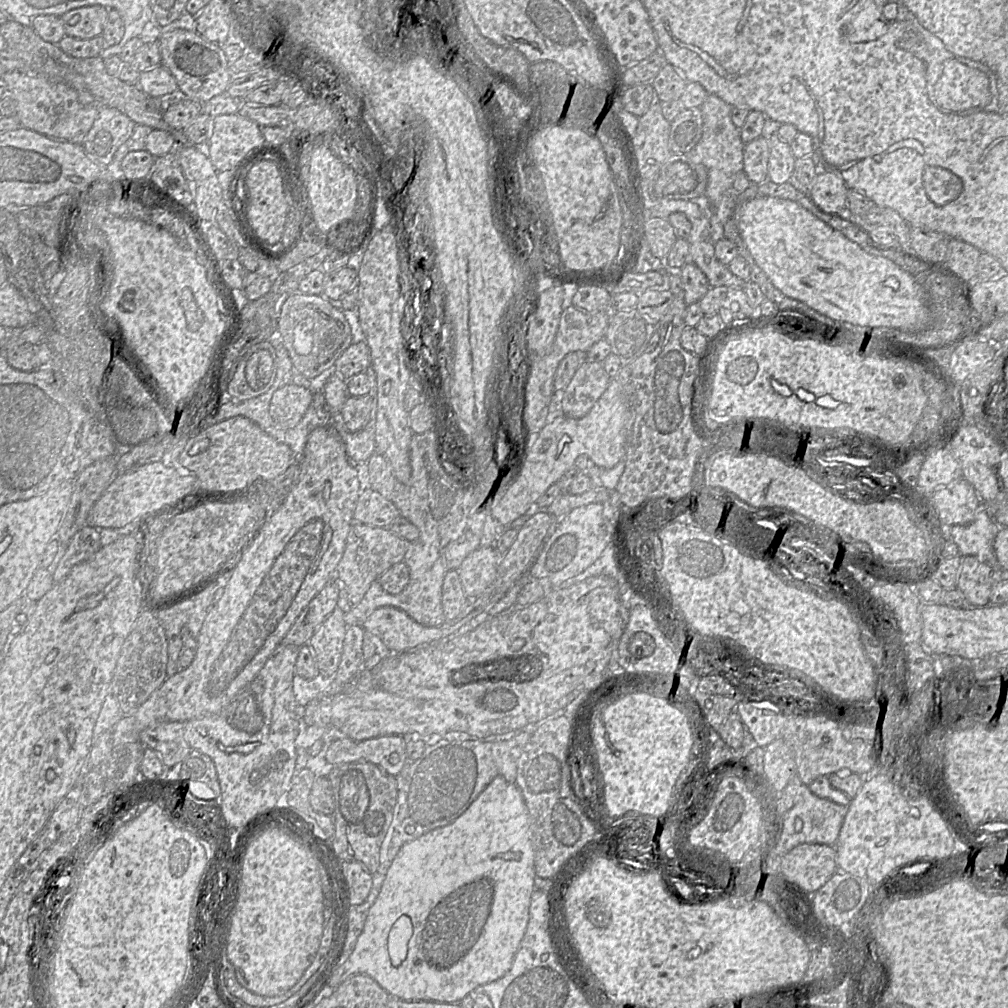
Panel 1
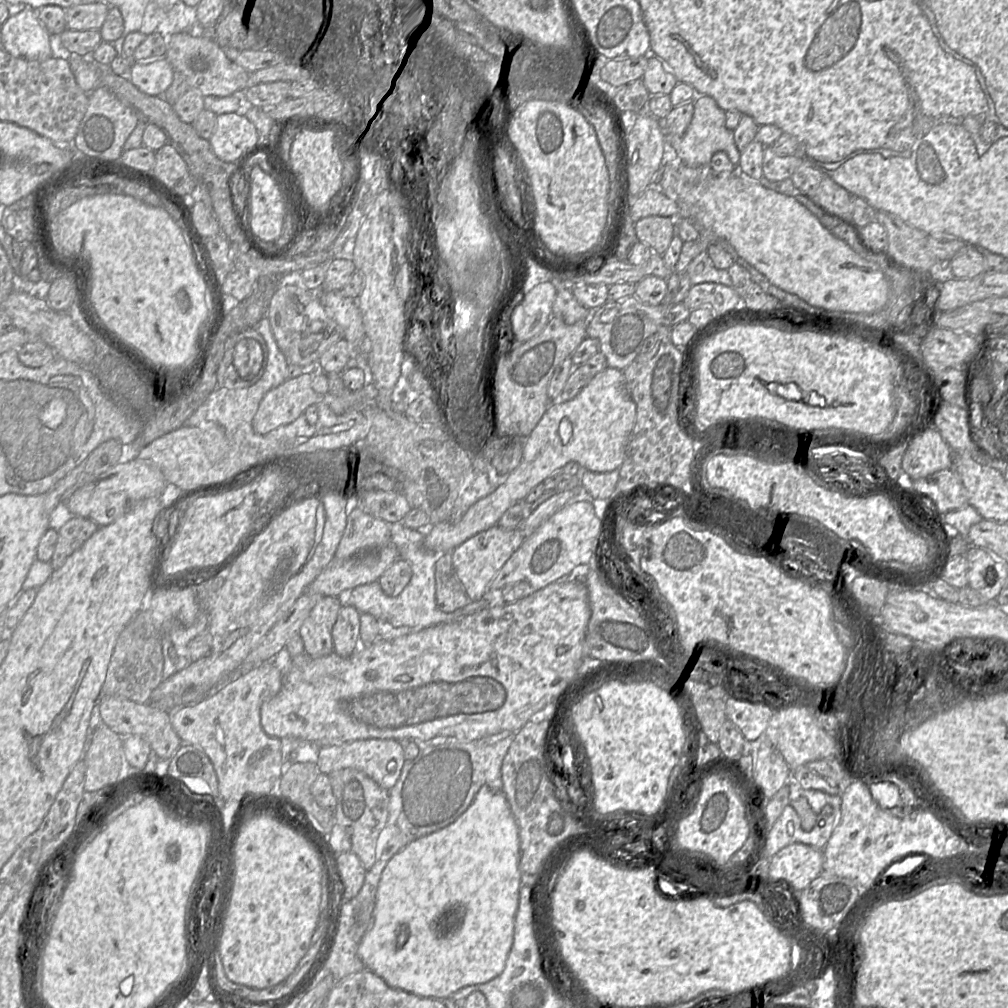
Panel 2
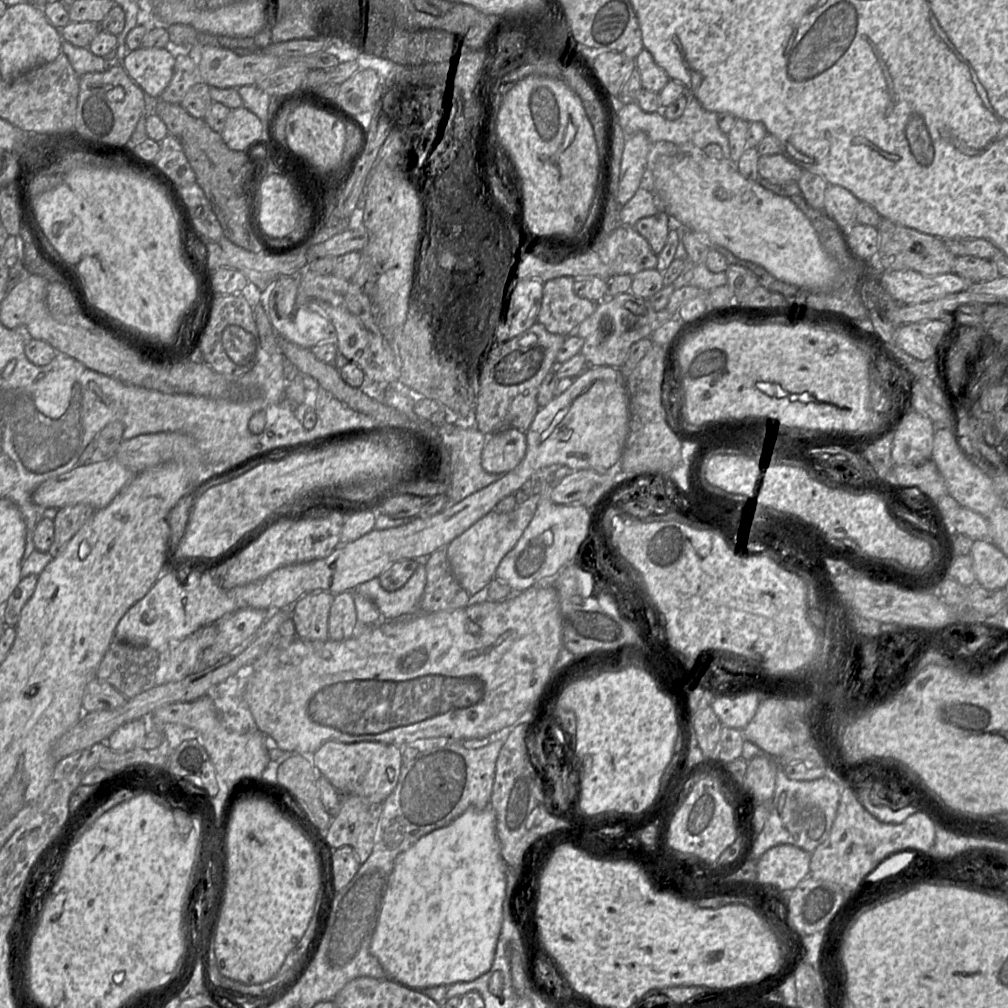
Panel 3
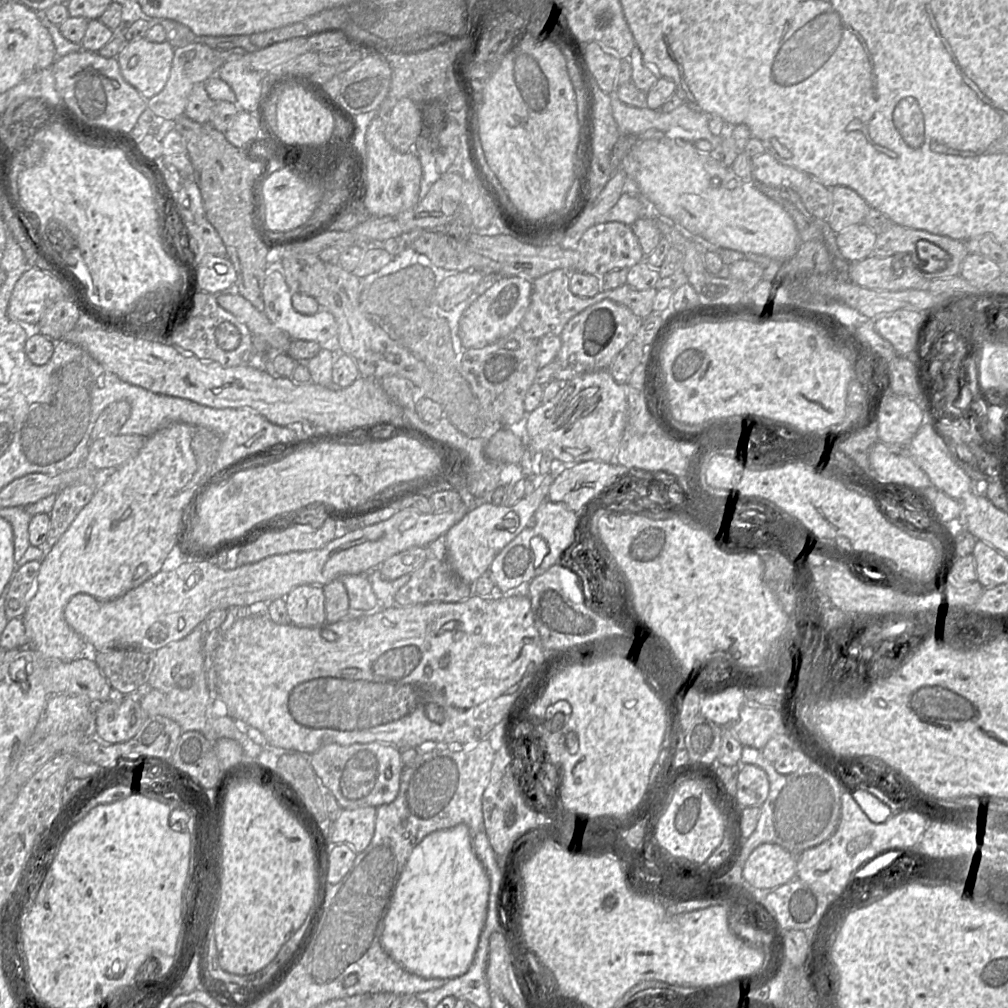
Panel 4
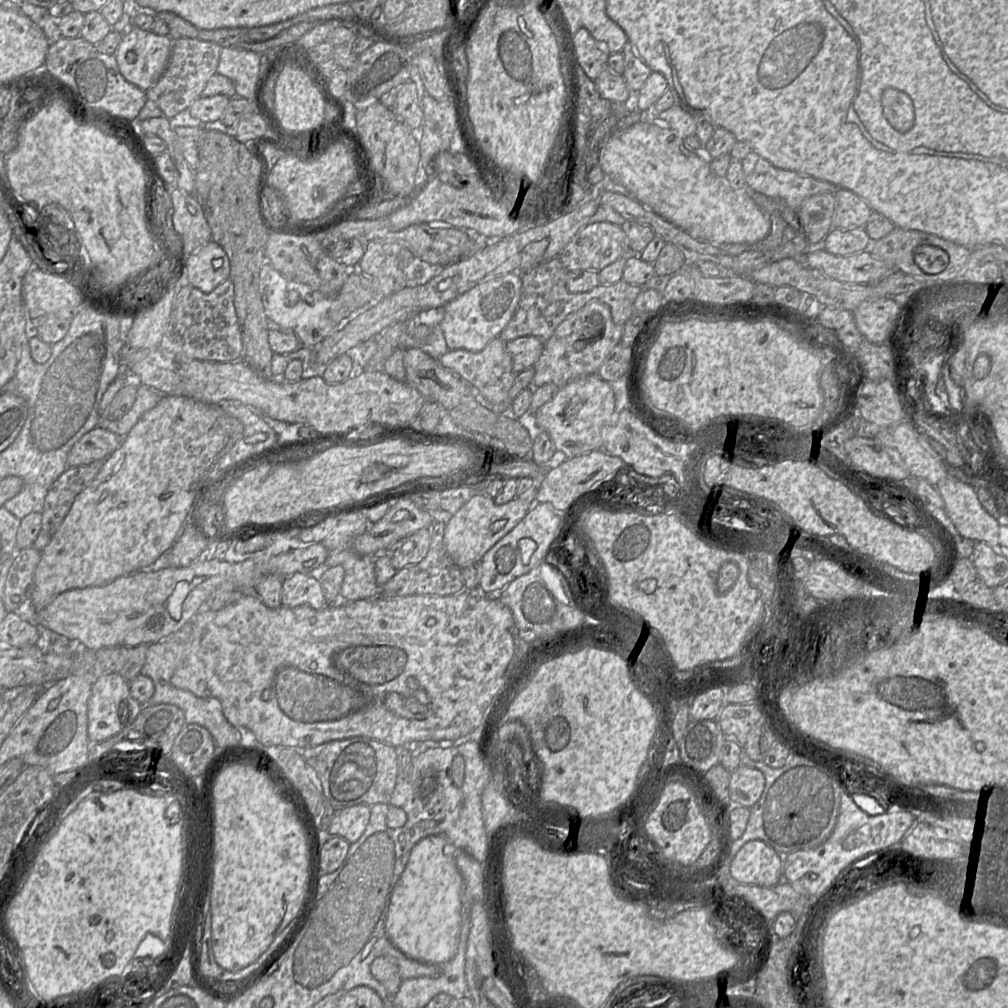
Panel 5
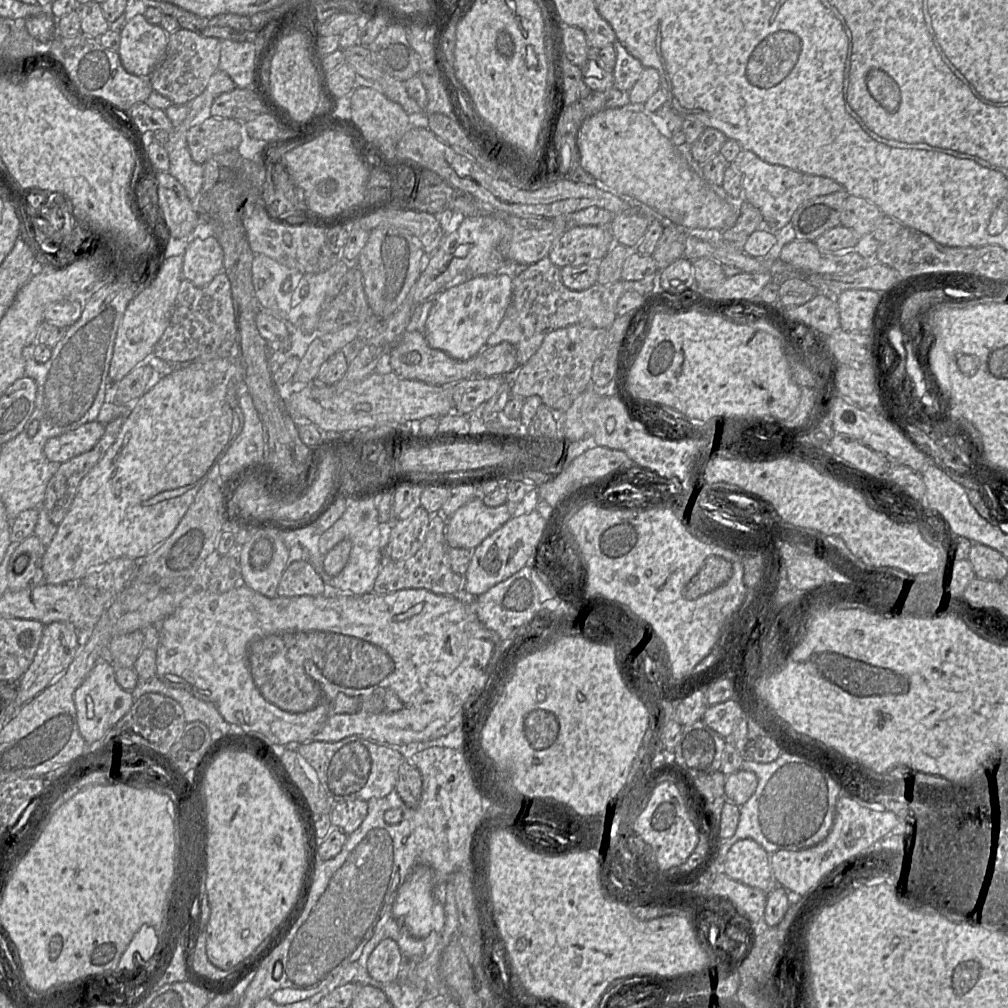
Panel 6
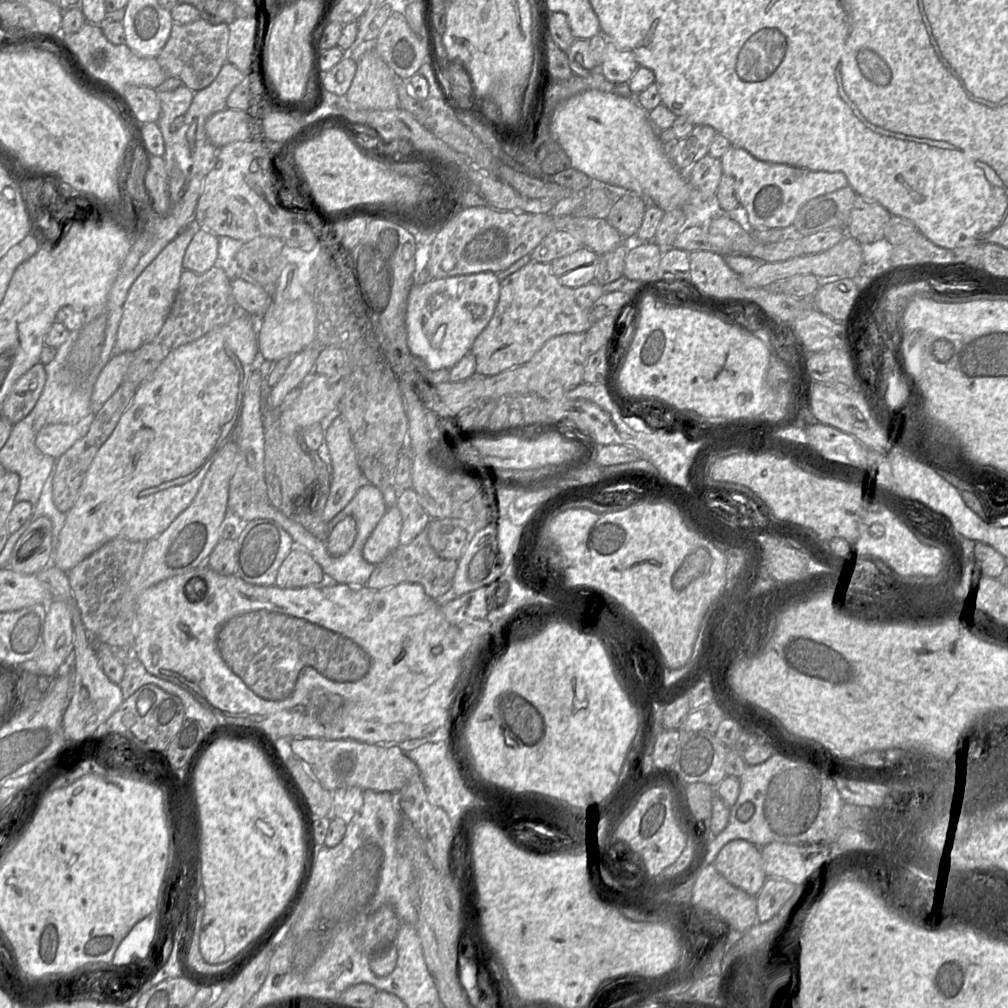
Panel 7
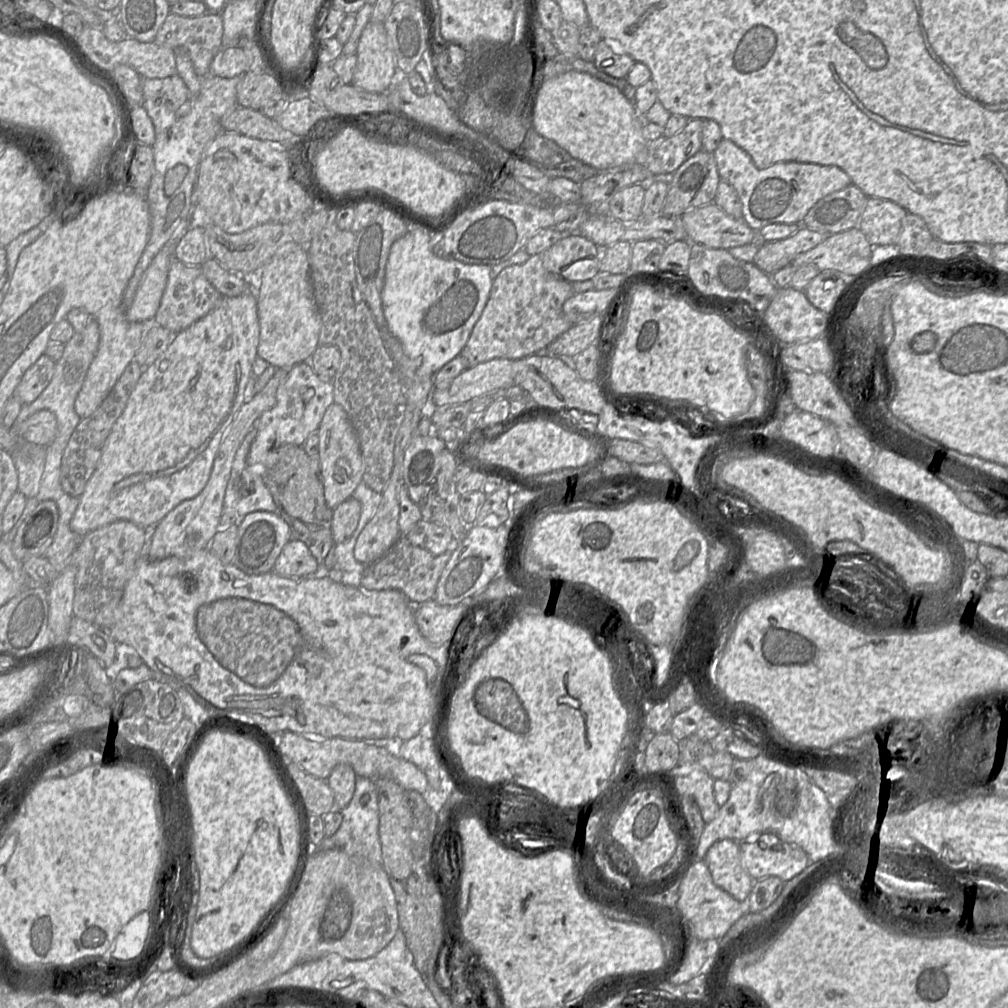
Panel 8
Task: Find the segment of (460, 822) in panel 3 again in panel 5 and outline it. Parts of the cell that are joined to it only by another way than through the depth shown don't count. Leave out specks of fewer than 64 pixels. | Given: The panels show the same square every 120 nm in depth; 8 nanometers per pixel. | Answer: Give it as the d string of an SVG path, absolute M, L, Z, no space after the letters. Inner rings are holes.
M430 835L410 852L406 867L392 889L385 909L389 940L412 959L443 964L457 952L461 928L462 876L455 863L456 847L445 836Z

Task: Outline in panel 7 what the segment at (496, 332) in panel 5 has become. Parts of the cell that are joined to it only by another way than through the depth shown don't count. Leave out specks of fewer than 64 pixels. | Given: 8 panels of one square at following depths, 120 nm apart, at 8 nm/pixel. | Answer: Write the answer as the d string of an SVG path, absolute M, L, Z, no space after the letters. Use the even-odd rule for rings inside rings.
M480 272L416 282L408 295L405 324L408 346L432 370L451 369L472 349L478 335L490 322L500 297L501 281L497 273Z

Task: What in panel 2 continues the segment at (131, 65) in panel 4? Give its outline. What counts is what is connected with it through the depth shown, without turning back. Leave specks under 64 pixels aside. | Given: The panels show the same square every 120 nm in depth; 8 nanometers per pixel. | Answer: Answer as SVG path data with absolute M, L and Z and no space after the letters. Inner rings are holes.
M166 58L150 62L133 62L129 80L141 92L158 96L163 94L173 81L174 70Z

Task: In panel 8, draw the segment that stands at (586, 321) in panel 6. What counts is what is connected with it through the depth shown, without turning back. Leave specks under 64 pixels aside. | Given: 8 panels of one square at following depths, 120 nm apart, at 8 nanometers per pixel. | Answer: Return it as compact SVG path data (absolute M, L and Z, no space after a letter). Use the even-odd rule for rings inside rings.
M532 255L521 265L505 268L494 279L487 304L460 355L467 359L468 367L474 367L495 358L517 360L542 353L550 343L574 325L563 311L563 304L574 294L569 281L544 268L541 255Z

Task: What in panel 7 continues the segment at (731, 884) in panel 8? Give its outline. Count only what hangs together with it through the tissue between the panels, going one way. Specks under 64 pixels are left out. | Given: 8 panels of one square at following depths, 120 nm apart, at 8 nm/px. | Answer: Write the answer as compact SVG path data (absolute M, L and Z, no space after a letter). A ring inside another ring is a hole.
M742 839L730 841L718 853L714 867L733 886L757 897L767 879L761 849Z

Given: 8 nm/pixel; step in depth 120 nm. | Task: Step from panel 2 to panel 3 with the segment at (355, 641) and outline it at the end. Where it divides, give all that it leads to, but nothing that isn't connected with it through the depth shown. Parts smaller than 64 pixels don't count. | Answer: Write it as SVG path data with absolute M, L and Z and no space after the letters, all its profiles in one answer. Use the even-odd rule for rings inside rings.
M350 591L333 595L328 618L329 639L342 641L352 637L358 622L357 613Z

